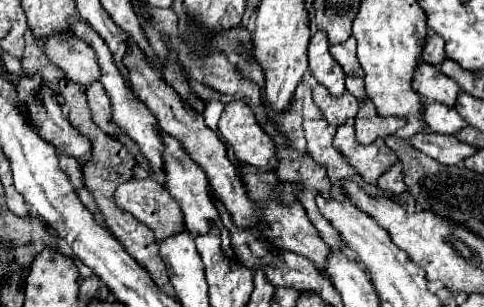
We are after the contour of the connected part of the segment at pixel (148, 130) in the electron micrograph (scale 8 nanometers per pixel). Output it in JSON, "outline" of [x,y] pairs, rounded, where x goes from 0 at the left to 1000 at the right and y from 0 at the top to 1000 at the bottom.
{"outline":[[[147,62],[147,94],[155,101],[155,114],[163,114],[163,127],[180,134],[180,140],[200,166],[205,212],[209,212],[209,270],[213,270],[221,309],[229,316],[229,342],[233,342],[233,394],[238,394],[275,459],[283,459],[283,472],[291,479],[291,498],[295,498],[300,518],[308,524],[312,550],[320,557],[324,577],[333,577],[333,570],[337,570],[337,511],[333,511],[333,505],[337,505],[337,459],[333,459],[333,446],[329,446],[329,420],[324,420],[324,388],[320,388],[320,375],[300,349],[300,336],[291,336],[279,309],[267,303],[267,290],[262,290],[262,277],[258,277],[258,257],[254,257],[254,244],[246,238],[246,225],[238,218],[233,179],[229,179],[225,153],[213,140],[213,127],[209,127],[205,114],[196,114],[196,101],[192,101],[180,75],[171,75],[167,62]]]}

